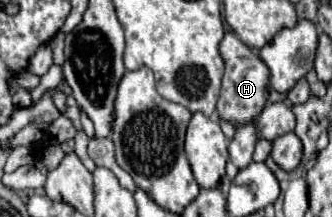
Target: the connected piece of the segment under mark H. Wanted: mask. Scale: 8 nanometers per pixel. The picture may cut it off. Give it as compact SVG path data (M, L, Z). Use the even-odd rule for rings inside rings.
M225 33L221 41L221 57L225 61L225 75L223 75L223 87L221 87L221 97L217 103L217 115L223 121L229 121L233 125L245 125L253 123L255 117L263 111L269 91L269 69L257 55L257 51L249 49L235 33Z

